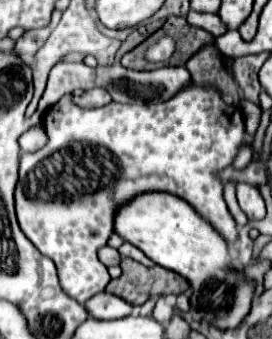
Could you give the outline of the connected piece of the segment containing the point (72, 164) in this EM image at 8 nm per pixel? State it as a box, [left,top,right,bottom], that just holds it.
[16,80,254,304]

